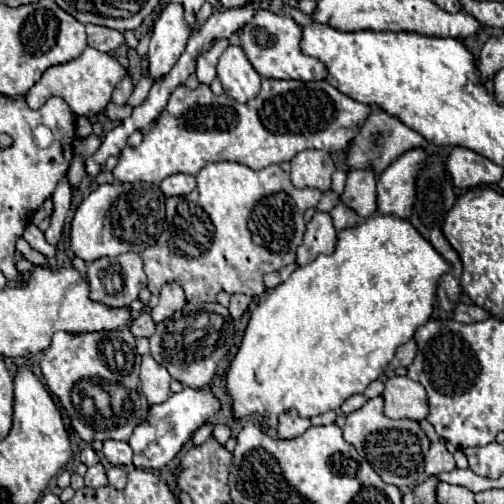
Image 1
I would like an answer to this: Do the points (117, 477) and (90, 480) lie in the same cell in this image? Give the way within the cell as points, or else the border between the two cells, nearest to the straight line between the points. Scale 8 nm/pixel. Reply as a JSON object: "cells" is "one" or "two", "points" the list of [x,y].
{"cells":"two","points":[[107,466],[106,475],[108,478],[108,485]]}

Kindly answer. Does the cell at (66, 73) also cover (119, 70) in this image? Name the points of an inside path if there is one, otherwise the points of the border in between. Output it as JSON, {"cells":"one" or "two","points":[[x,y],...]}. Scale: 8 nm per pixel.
{"cells":"one","points":[[81,65]]}

